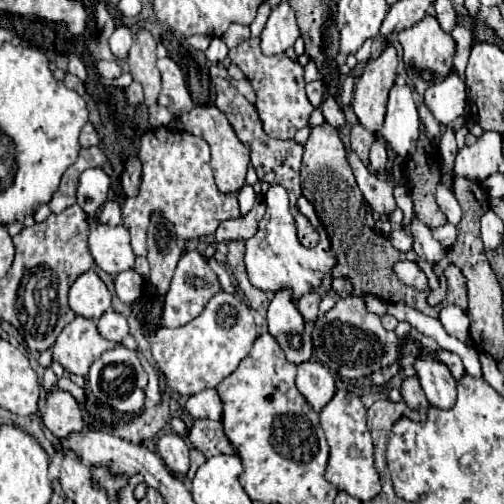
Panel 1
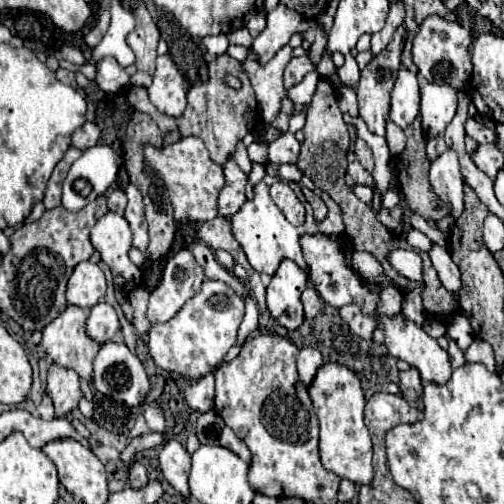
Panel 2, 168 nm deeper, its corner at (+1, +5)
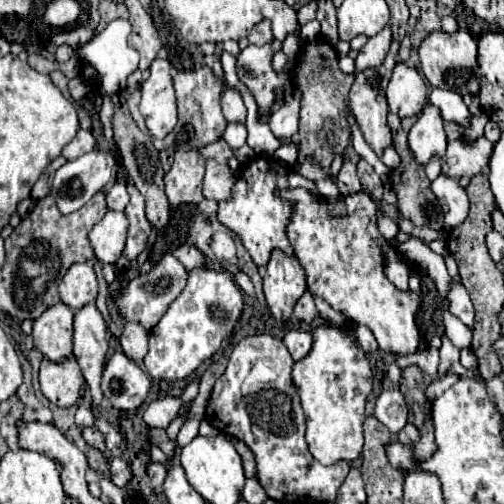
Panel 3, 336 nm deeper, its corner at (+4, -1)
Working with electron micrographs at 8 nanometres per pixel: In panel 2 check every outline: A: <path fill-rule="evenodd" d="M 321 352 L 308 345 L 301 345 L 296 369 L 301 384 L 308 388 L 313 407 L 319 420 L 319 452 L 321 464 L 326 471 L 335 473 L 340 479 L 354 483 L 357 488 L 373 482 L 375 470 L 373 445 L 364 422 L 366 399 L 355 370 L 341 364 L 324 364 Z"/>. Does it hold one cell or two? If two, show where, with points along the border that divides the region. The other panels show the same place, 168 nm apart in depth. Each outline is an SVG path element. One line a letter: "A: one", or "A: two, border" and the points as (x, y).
A: two, border (323, 363), (314, 376), (308, 388)

